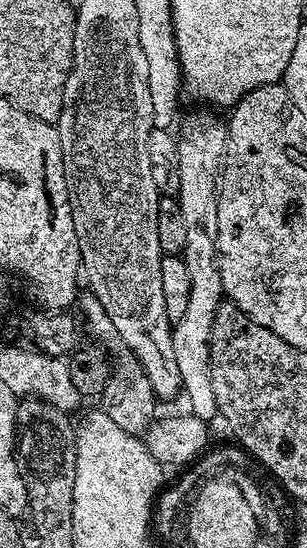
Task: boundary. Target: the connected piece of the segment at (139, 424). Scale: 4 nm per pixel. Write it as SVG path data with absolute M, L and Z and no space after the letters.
M93 294L79 295L76 300L76 308L82 311L81 323L84 325L84 332L90 335L91 341L97 342L106 349L106 355L110 358L110 377L108 378L102 395L100 397L100 410L120 426L130 436L138 436L145 433L155 419L154 404L156 397L152 390L152 384L148 382L148 374L140 366L140 362L132 354L132 350L116 334L116 326L112 326L112 318L104 314L104 306Z

